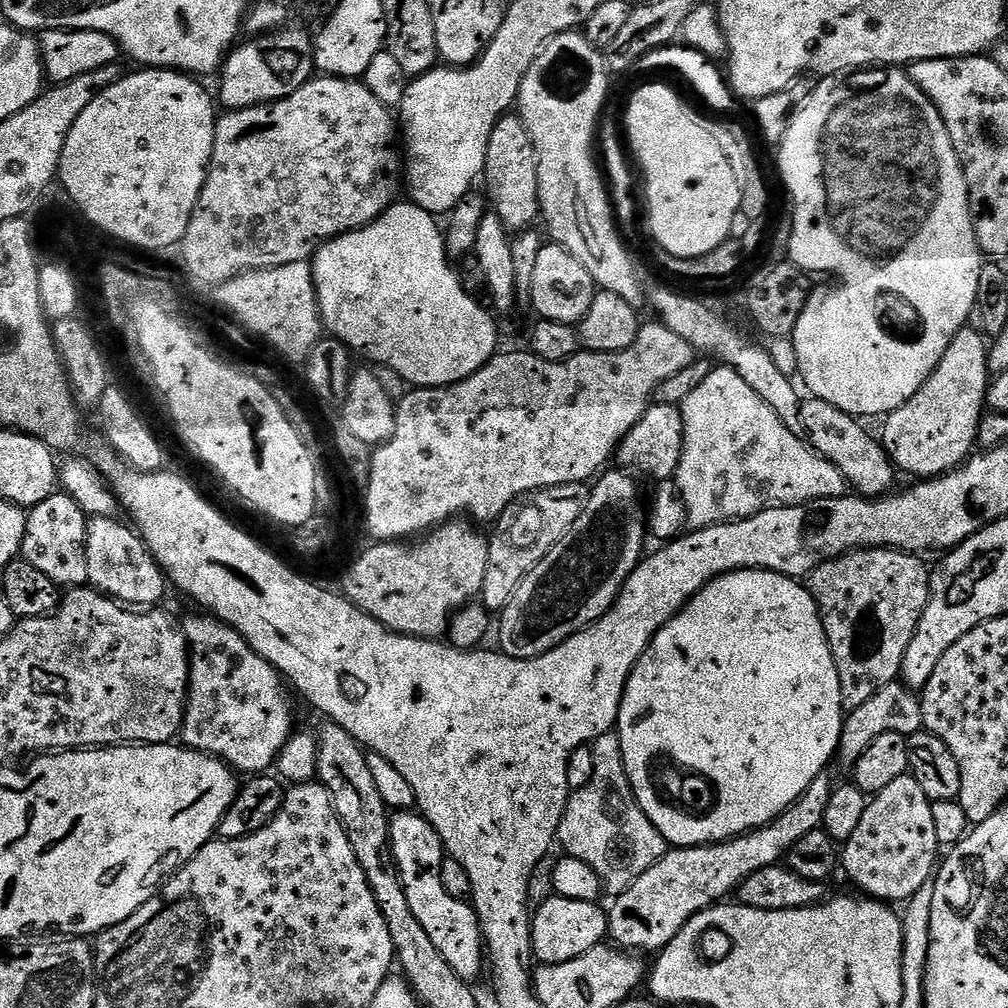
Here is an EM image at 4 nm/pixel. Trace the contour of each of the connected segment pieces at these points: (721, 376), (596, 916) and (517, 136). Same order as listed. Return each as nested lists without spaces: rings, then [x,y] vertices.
[[[713,367],[708,377],[679,405],[679,410],[684,419],[684,449],[674,479],[686,502],[689,529],[745,520],[765,508],[789,508],[795,504],[808,504],[811,500],[845,495],[843,474],[829,460],[794,438],[794,434],[786,430],[782,418],[778,418],[778,414],[774,414],[774,410],[770,410],[770,406],[766,406],[766,402],[742,382],[742,378],[738,378],[734,369]]]
[[[553,894],[532,916],[532,954],[540,964],[570,962],[608,936],[608,913],[596,902],[578,902]]]
[[[505,114],[494,126],[486,146],[482,184],[488,187],[486,200],[491,211],[509,230],[527,229],[541,219],[536,151],[530,130],[526,130],[519,115]]]

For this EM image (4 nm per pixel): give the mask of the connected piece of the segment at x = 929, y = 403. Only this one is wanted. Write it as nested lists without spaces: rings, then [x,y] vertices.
[[[965,326],[960,329],[958,334],[954,334],[950,346],[946,346],[946,354],[942,358],[942,362],[938,362],[938,366],[932,371],[930,378],[926,378],[926,382],[918,390],[918,394],[914,394],[914,398],[910,398],[902,406],[898,406],[898,410],[889,412],[887,416],[883,417],[882,445],[897,469],[901,473],[909,472],[910,475],[916,476],[912,478],[935,478],[943,476],[945,472],[952,472],[973,455],[972,447],[977,447],[980,421],[986,415],[990,383],[988,371],[990,344],[983,331],[973,328]]]

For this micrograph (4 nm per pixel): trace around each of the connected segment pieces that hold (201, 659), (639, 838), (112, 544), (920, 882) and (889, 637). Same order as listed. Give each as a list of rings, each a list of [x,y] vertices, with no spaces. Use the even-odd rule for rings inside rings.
[[[211,614],[199,615],[188,616],[182,620],[190,653],[188,704],[184,708],[184,724],[180,728],[183,743],[196,752],[204,752],[217,760],[223,760],[237,773],[267,773],[275,765],[282,746],[286,746],[294,731],[289,689],[282,683],[280,671],[270,666],[270,662],[266,662],[262,654],[255,652],[242,638],[242,634],[238,634],[230,625],[217,620]]]
[[[615,731],[602,734],[598,739],[592,741],[590,745],[594,754],[594,778],[586,782],[586,786],[575,789],[569,795],[568,805],[564,811],[564,817],[560,823],[558,833],[559,847],[564,847],[563,851],[567,855],[578,858],[586,862],[600,875],[600,883],[605,893],[619,894],[625,892],[658,858],[662,858],[668,851],[670,845],[667,840],[658,834],[654,822],[646,818],[642,806],[634,798],[634,790],[630,786],[630,778],[626,778],[626,766],[622,758],[622,742]]]
[[[93,516],[89,519],[86,570],[88,584],[117,602],[127,602],[132,606],[156,606],[164,596],[166,577],[163,568],[152,557],[152,551],[144,543],[140,533],[123,519],[114,516]]]
[[[911,774],[902,778],[894,778],[886,790],[871,797],[866,806],[866,814],[862,814],[862,823],[850,838],[842,844],[842,872],[845,872],[861,893],[885,902],[907,902],[918,890],[929,887],[934,873],[938,868],[938,857],[941,855],[942,845],[938,842],[938,833],[934,830],[934,810],[932,800],[926,798],[922,786],[914,782]]]
[[[857,548],[855,552],[845,552],[843,556],[819,564],[807,577],[807,590],[820,607],[845,709],[862,706],[862,702],[874,698],[882,686],[897,683],[902,658],[906,658],[906,646],[910,646],[910,638],[914,638],[914,630],[918,630],[918,622],[928,605],[930,568],[920,560],[923,559],[919,555],[902,552],[899,548]]]

